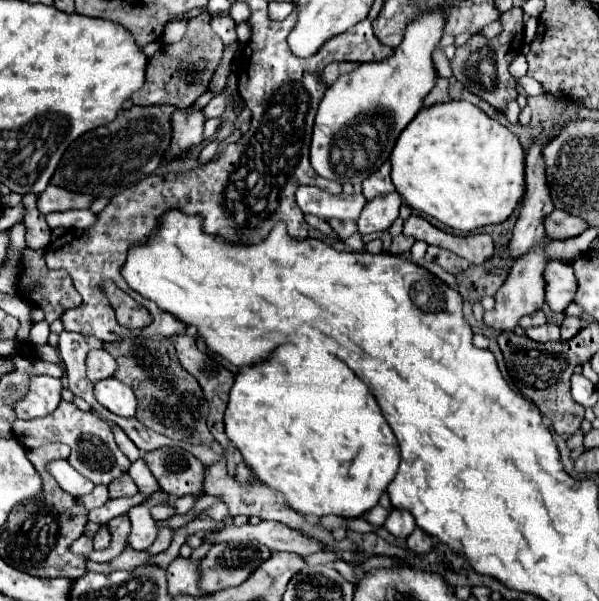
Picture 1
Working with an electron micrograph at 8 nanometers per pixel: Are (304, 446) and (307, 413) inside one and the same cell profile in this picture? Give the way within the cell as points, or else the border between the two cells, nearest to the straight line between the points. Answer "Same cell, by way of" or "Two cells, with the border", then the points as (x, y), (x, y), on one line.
Same cell, by way of (303, 429)

